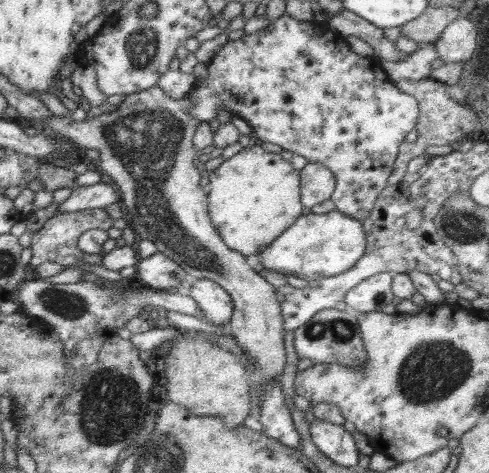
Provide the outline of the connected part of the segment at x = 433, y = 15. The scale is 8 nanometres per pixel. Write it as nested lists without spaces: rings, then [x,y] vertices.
[[[426,6],[418,18],[401,26],[401,36],[406,36],[413,40],[412,42],[419,44],[436,42],[448,24],[460,18],[464,12],[456,6],[446,6],[446,8]]]

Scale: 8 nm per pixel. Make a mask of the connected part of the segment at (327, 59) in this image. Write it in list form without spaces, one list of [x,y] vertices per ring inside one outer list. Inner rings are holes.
[[[284,14],[274,23],[270,22],[262,30],[257,30],[248,35],[244,34],[237,40],[228,39],[220,51],[208,61],[208,75],[200,83],[196,82],[191,90],[192,107],[188,109],[188,112],[200,123],[210,122],[210,120],[214,120],[218,116],[220,110],[226,110],[226,112],[230,112],[232,115],[238,116],[238,118],[243,118],[252,127],[253,133],[258,136],[259,143],[272,142],[272,144],[281,146],[283,150],[290,150],[294,154],[304,156],[309,162],[324,164],[326,168],[332,171],[332,175],[336,180],[334,193],[329,199],[334,204],[335,210],[362,222],[368,217],[381,191],[387,186],[387,180],[389,180],[392,170],[394,170],[398,148],[404,142],[408,132],[416,129],[416,122],[418,122],[418,116],[420,116],[420,107],[418,107],[416,98],[401,91],[398,85],[388,78],[381,65],[382,62],[374,56],[366,57],[354,53],[346,42],[346,37],[330,29],[327,20],[322,23],[315,20],[302,22]]]

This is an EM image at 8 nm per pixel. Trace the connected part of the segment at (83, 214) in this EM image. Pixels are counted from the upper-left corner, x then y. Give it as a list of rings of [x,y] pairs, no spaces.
[[[87,209],[77,212],[57,212],[52,219],[49,219],[40,230],[36,231],[32,238],[32,261],[29,263],[30,272],[37,278],[35,269],[45,262],[54,262],[64,267],[73,265],[84,265],[85,263],[100,265],[100,255],[88,255],[77,248],[77,241],[82,233],[94,228],[108,231],[114,221],[104,209]]]

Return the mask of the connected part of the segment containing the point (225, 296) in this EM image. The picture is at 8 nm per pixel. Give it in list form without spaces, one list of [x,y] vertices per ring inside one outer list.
[[[194,279],[188,295],[198,303],[210,324],[228,327],[234,312],[232,297],[217,282]]]

